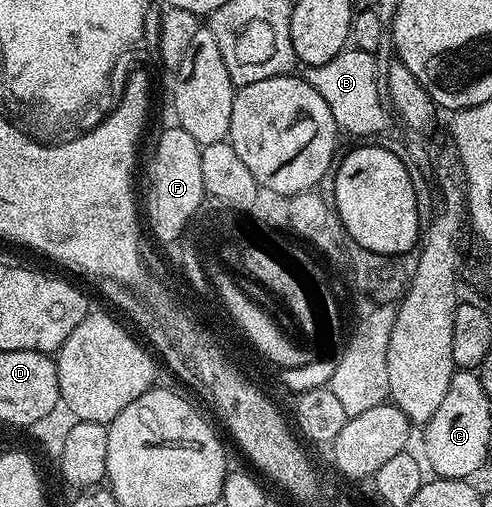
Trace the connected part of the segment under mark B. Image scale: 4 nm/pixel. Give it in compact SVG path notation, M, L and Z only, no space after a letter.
M346 47L338 55L334 55L330 63L311 66L307 70L306 80L314 87L314 91L318 91L318 95L322 95L322 99L326 99L326 107L330 107L330 115L334 115L334 123L341 134L349 133L352 137L360 137L356 139L376 139L387 127L389 113L385 101L378 97L377 76L378 67L373 54L355 47Z

